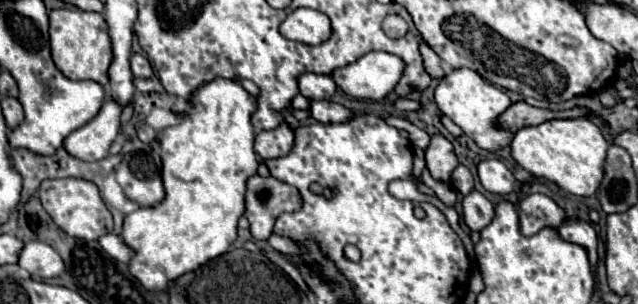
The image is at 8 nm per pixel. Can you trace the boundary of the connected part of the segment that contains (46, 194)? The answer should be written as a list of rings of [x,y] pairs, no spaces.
[[[46,179],[40,185],[40,201],[54,223],[68,235],[84,241],[98,239],[112,231],[112,215],[100,199],[98,187],[84,179]]]

